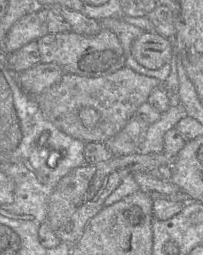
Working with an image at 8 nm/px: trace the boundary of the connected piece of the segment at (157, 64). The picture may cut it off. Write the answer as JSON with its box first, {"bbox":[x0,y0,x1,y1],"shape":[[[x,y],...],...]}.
{"bbox":[131,32,173,70],"shape":[[[144,32],[131,46],[131,54],[143,67],[157,70],[169,63],[173,53],[173,41],[156,32]]]}

